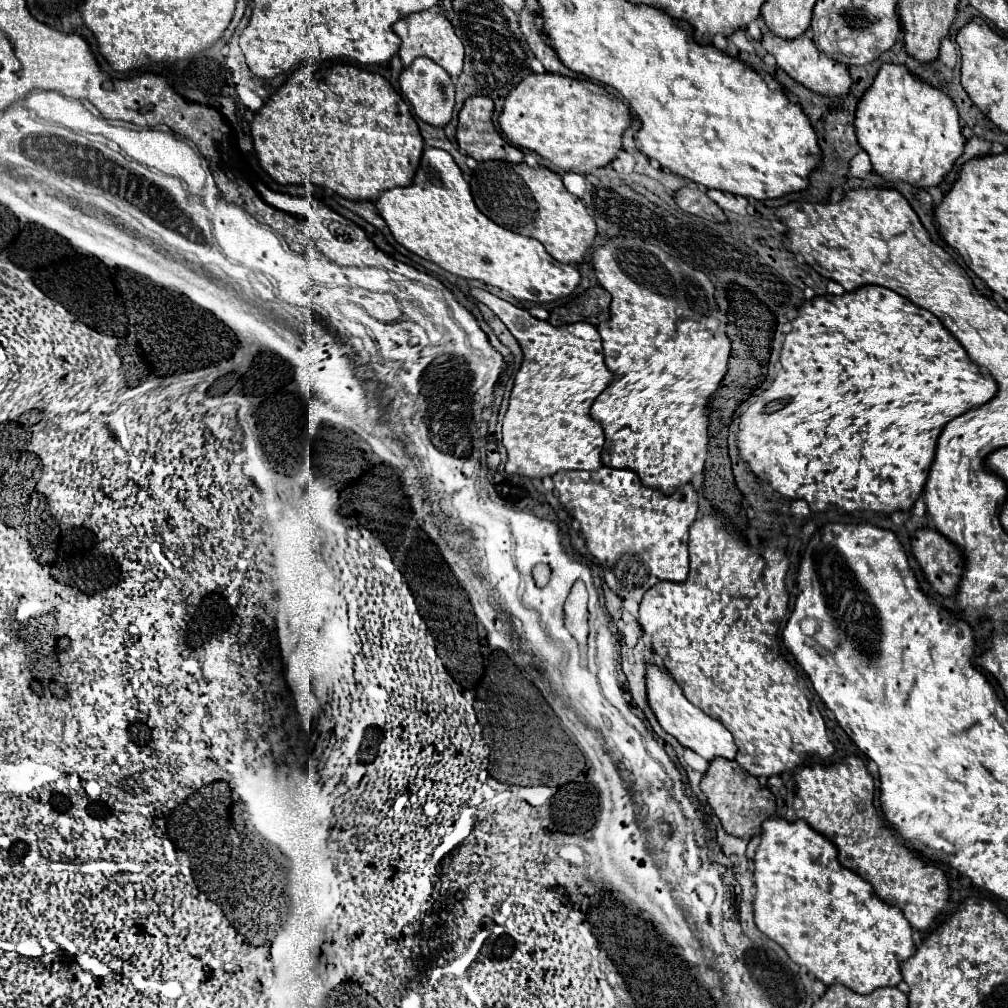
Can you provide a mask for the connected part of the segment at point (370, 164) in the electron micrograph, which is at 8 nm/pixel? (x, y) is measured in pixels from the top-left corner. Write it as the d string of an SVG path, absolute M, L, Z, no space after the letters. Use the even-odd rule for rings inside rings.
M320 62L320 64L306 64L306 66L300 66L284 86L278 88L276 94L270 96L270 100L256 112L254 120L252 120L252 140L254 140L254 150L258 154L258 160L262 164L262 168L278 182L278 184L288 185L300 185L312 183L316 186L324 186L324 188L330 188L334 190L336 194L348 198L348 200L370 200L374 202L382 190L386 188L394 188L394 186L410 186L412 184L412 178L416 174L416 168L418 168L418 162L420 162L420 156L422 156L422 150L424 150L424 140L420 136L420 130L418 130L418 124L416 120L412 118L410 114L410 108L406 106L404 98L390 86L390 82L386 78L382 78L380 74L372 74L372 72L364 72L364 70L358 70L350 64L340 64L340 62Z

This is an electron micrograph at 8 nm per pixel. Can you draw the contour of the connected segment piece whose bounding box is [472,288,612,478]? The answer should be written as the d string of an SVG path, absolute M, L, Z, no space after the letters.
M474 288L472 296L478 302L486 304L506 324L506 328L512 332L524 352L522 366L514 376L510 406L502 422L502 444L508 450L506 472L520 474L526 478L544 478L556 474L558 470L598 470L602 466L600 454L604 448L604 432L602 426L596 424L590 416L590 406L598 398L598 394L602 394L612 382L612 372L604 364L598 330L588 322L566 324L556 328L550 322L530 316L528 310L522 310L480 288Z

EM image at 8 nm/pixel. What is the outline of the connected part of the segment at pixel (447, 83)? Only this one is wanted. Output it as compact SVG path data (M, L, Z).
M416 58L410 66L406 66L400 74L400 90L402 94L410 100L416 116L424 122L428 122L430 126L438 126L444 128L450 122L452 116L452 108L454 108L454 84L450 74L446 74L446 70L442 70L436 62L432 62L430 58Z

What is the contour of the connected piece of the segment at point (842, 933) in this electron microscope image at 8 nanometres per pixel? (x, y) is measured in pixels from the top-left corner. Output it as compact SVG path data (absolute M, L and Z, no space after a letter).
M766 820L762 824L762 836L760 836L760 846L758 846L758 852L754 856L754 880L756 880L756 898L754 898L754 918L756 918L756 926L760 932L764 932L768 938L772 938L774 942L778 942L786 952L788 956L792 958L792 962L796 962L798 966L808 966L808 970L818 978L822 980L826 986L830 984L844 984L848 986L850 990L858 992L858 994L872 994L876 988L884 988L884 986L898 986L902 982L902 974L900 974L900 964L910 958L914 954L914 942L912 942L912 928L908 924L908 920L904 918L902 910L898 910L896 906L892 904L886 904L884 900L880 900L876 894L874 894L874 888L862 880L858 874L854 872L846 872L840 862L838 862L838 850L836 846L826 838L826 836L820 836L814 828L810 828L808 822L804 820L796 820L794 824L790 824L788 820Z

